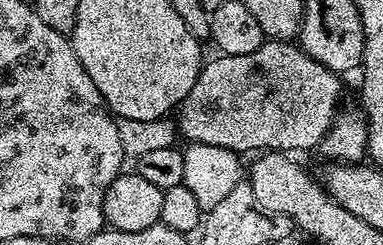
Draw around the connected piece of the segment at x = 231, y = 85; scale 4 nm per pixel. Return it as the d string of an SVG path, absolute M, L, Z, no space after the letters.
M266 40L255 52L247 52L247 56L221 54L216 57L202 65L195 84L191 84L191 92L181 101L181 134L186 143L215 144L235 150L241 156L248 150L297 152L293 150L320 147L342 105L342 79L338 74L307 56L300 45L289 40Z

